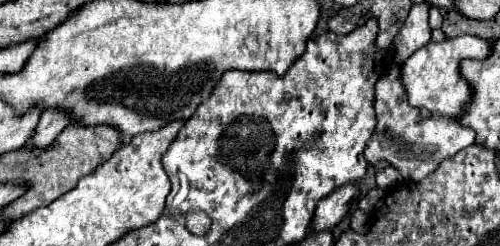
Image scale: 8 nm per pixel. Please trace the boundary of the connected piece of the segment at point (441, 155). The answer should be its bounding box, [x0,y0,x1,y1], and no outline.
[364,65,476,181]

